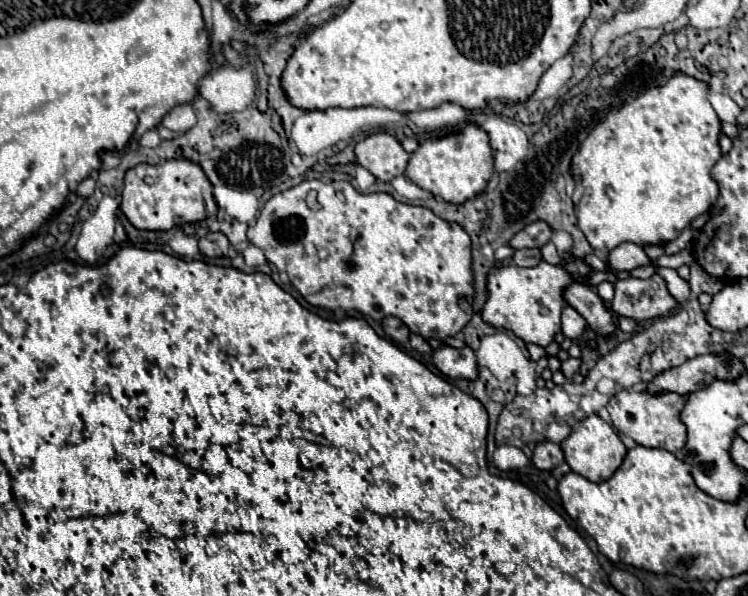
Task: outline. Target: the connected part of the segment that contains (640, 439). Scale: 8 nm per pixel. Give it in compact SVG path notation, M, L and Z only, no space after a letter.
M624 389L610 399L606 409L610 411L614 429L620 435L630 437L644 447L660 447L674 455L680 455L682 447L686 445L684 423L680 421L680 413L682 413L684 405L686 405L686 401L684 401L684 395L680 395L680 393L672 393L672 391L648 393L648 391L626 391Z

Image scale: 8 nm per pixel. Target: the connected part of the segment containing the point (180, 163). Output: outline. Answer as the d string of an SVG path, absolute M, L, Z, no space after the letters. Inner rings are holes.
M170 159L158 165L140 163L128 169L124 177L120 209L128 221L142 231L166 231L184 223L202 221L216 215L218 211L208 177L200 165L188 159ZM146 177L150 177L152 183L146 183Z

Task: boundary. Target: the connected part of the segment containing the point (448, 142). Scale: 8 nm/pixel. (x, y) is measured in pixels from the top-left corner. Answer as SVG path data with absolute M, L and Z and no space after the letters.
M466 125L466 129L460 135L426 139L410 155L406 165L406 177L412 183L450 203L464 203L476 197L488 185L492 173L494 165L488 135L478 125Z

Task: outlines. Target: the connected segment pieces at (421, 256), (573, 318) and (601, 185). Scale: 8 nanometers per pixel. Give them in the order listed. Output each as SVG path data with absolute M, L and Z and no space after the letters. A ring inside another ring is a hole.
M302 181L300 185L296 187L290 187L278 195L274 195L262 209L260 217L256 219L254 225L248 227L248 241L252 245L256 245L258 249L264 251L268 263L276 265L276 269L280 273L286 273L290 283L300 291L300 295L314 307L320 307L320 309L344 309L344 311L358 311L362 315L368 315L372 317L374 321L382 321L384 317L388 315L394 315L398 319L402 319L408 329L424 339L446 339L446 337L452 337L456 333L460 333L464 329L464 325L470 321L472 317L472 297L474 297L474 273L472 273L472 241L470 241L470 235L456 223L448 223L440 217L436 217L430 209L426 207L412 207L412 205L404 205L404 203L398 203L394 201L390 195L386 193L360 193L356 191L348 181L330 181L330 183L324 183L324 181ZM308 191L316 191L316 201L318 201L318 209L310 209L306 205L306 197L308 197Z
M564 307L562 311L562 333L568 337L568 339L578 339L586 329L586 321L584 317L574 311L572 307Z
M684 73L672 75L672 77L668 79L668 83L662 85L662 87L650 87L650 89L646 89L640 97L636 97L636 99L630 101L628 105L622 105L622 107L618 107L618 109L610 109L608 115L604 117L604 121L598 123L598 125L590 131L590 135L580 143L580 147L578 147L578 151L574 153L572 163L570 163L570 173L572 173L572 177L574 177L574 179L580 177L580 183L582 183L582 187L584 187L584 195L582 195L582 199L580 199L580 203L578 203L578 213L576 213L576 217L578 217L578 227L580 227L580 231L586 235L588 243L592 245L592 249L594 249L598 255L606 255L606 253L612 251L616 245L626 243L626 241L636 243L636 245L666 245L668 241L674 241L686 227L690 227L690 223L692 223L698 215L706 213L706 211L716 203L716 199L718 199L718 183L714 181L714 177L712 177L710 171L712 171L712 167L716 165L716 161L720 159L720 155L722 155L722 153L720 153L720 145L718 145L720 133L722 133L722 123L720 123L716 111L712 109L712 105L710 105L710 101L708 101L708 83L698 81L698 79L694 79L694 77L688 77L688 75L684 75Z

